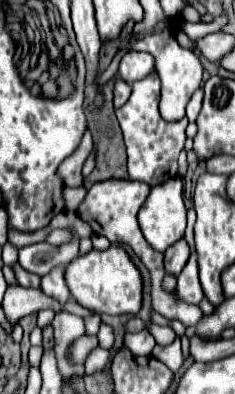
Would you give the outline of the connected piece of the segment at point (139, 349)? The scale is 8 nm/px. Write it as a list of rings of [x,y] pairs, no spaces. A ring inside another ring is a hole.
[[[141,331],[141,333],[135,333],[135,335],[127,335],[125,345],[135,355],[149,355],[153,351],[153,347],[155,347],[155,339],[147,331]]]

